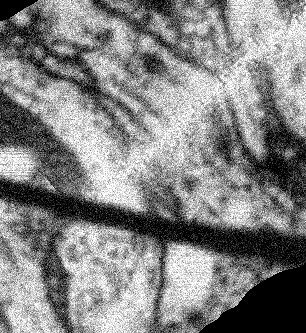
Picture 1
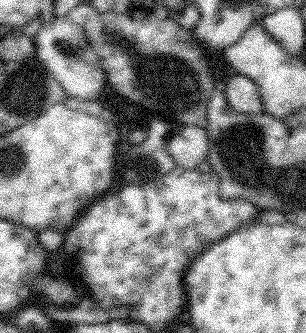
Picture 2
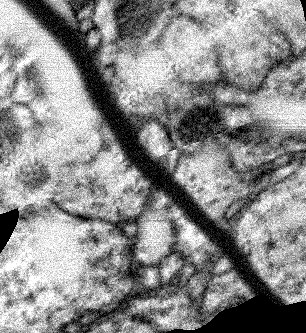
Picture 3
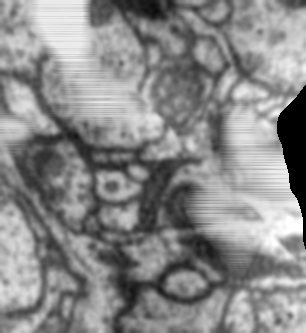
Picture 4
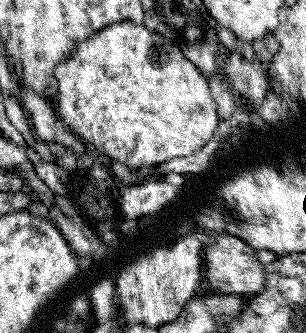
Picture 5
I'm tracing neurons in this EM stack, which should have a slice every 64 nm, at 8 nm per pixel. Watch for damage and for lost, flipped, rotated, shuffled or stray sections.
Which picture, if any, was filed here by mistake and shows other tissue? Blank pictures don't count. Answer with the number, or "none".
1

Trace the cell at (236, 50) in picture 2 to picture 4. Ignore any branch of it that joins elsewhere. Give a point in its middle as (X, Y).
(163, 330)

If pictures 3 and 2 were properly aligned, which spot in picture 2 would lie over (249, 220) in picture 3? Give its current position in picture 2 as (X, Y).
(211, 256)

